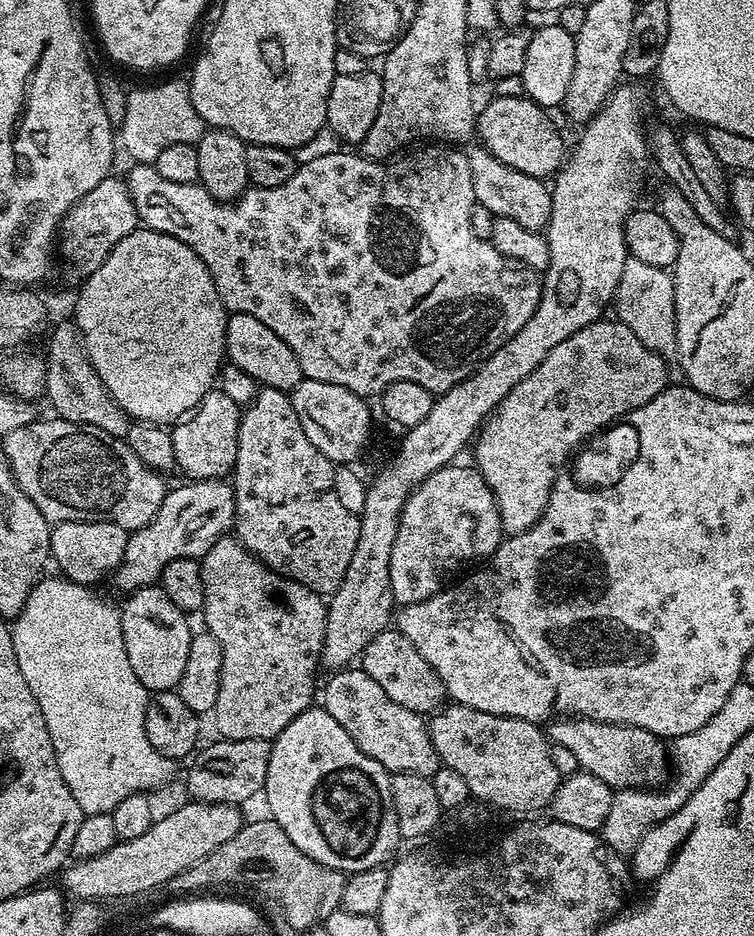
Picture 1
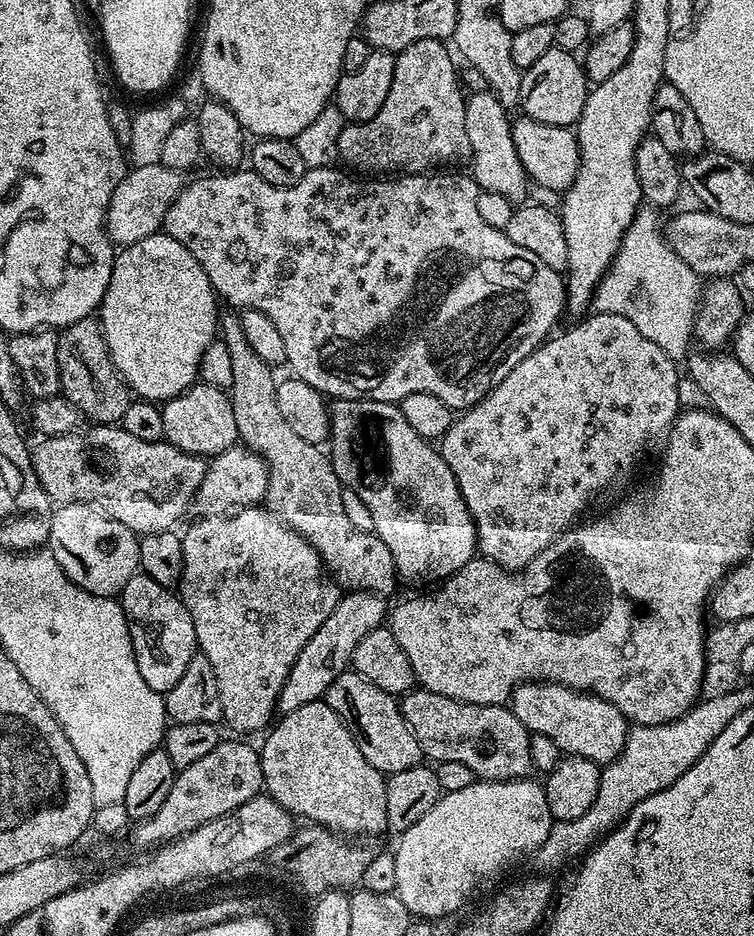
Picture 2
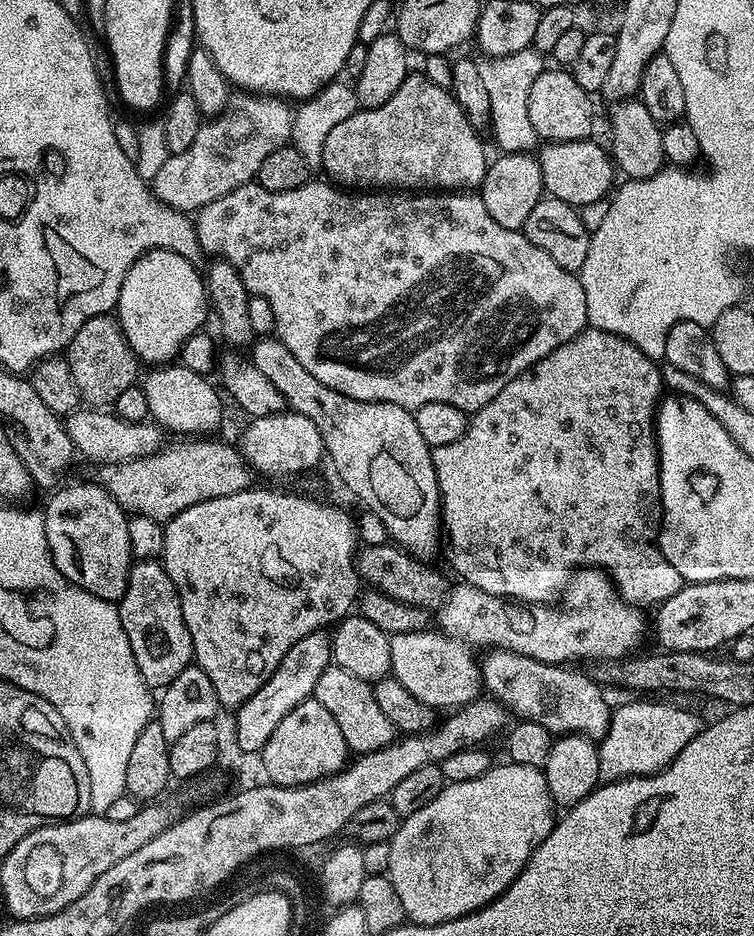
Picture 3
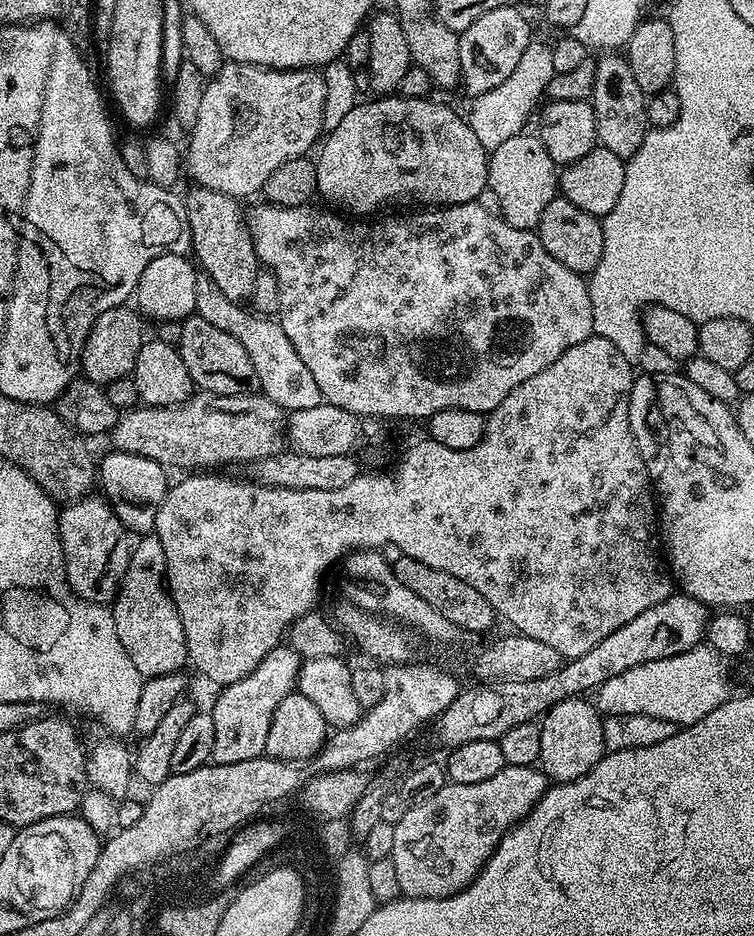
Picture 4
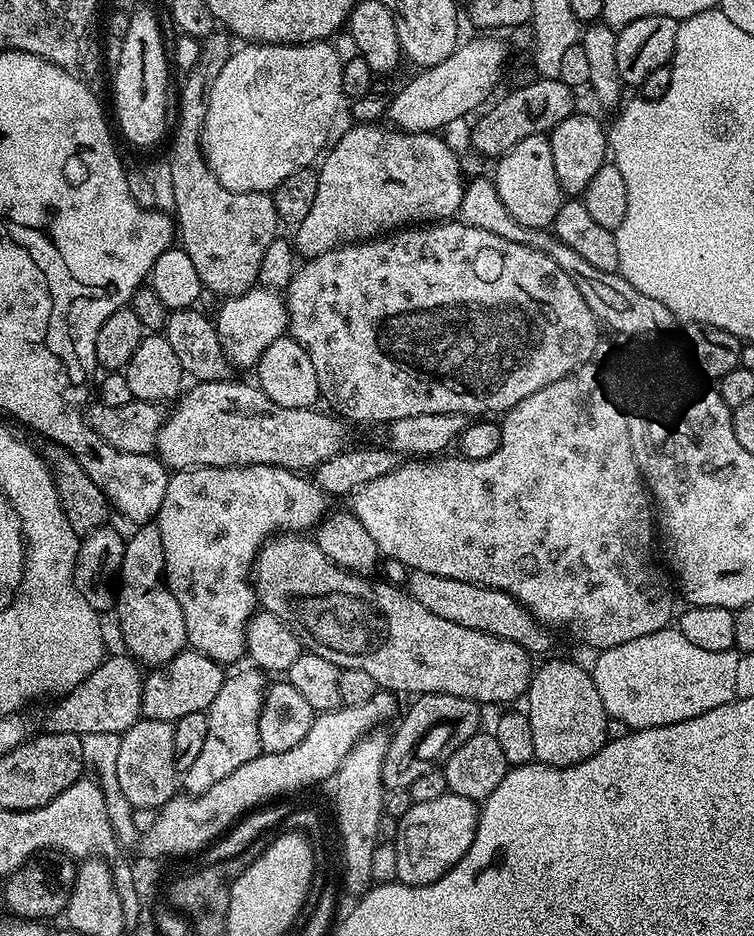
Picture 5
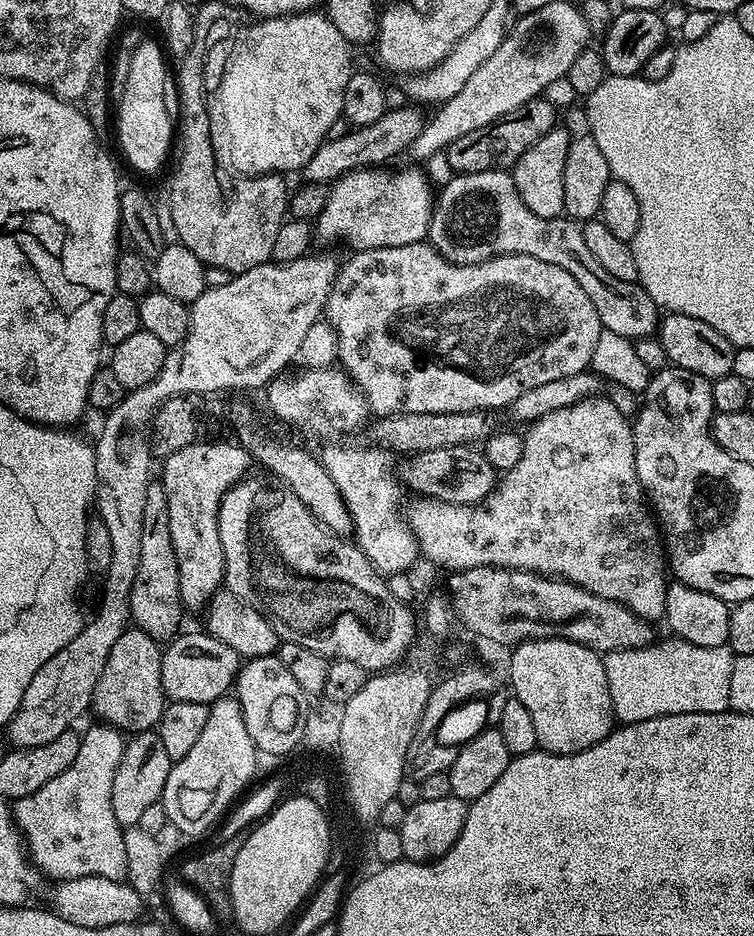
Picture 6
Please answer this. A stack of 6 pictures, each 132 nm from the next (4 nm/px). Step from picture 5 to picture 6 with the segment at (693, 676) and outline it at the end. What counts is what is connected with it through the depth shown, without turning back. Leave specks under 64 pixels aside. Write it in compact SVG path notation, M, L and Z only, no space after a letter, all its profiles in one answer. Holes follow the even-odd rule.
M677 639L669 648L631 648L603 657L606 682L610 686L612 715L624 724L646 722L670 714L726 712L730 702L730 674L734 653L727 644L694 646Z

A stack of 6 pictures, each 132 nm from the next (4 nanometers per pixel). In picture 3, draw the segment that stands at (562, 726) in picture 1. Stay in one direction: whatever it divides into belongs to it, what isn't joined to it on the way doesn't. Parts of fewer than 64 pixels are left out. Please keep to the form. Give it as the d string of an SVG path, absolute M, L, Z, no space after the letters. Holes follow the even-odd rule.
M493 648L483 656L479 661L483 691L503 704L513 717L538 722L553 734L589 736L597 742L606 734L613 705L608 704L605 689L591 680L587 671L575 672L572 666L538 662L508 648Z

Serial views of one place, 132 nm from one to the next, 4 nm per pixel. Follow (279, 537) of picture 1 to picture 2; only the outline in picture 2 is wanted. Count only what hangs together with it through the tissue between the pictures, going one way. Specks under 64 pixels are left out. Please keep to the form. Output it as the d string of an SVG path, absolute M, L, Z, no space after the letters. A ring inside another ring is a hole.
M232 315L219 317L218 336L226 342L226 347L230 350L230 359L232 359L234 382L230 395L234 406L234 422L238 426L240 440L243 447L262 457L268 468L268 489L263 503L268 511L275 514L287 528L293 528L319 554L328 575L340 585L341 589L348 592L376 592L379 596L391 597L391 592L395 590L396 584L398 585L398 573L390 550L378 539L375 531L358 530L358 526L350 522L345 508L342 507L344 488L334 470L329 453L321 445L306 442L306 438L301 438L286 423L286 418L282 418L276 401L278 380L277 377L272 377L273 365L262 362L262 358L254 354L250 342L246 342L246 333L242 331L239 315Z

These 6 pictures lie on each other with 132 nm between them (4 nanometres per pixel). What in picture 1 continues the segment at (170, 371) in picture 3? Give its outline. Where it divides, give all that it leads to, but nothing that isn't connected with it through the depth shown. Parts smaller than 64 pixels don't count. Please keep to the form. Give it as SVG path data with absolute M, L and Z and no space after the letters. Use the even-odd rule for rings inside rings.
M213 390L171 429L176 468L184 471L189 481L219 480L235 469L241 415L241 405L235 404L226 393Z

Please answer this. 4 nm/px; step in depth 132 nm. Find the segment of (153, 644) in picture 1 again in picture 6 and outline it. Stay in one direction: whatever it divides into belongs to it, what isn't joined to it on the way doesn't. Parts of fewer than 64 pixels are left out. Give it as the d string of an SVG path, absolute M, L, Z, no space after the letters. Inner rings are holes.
M160 482L149 483L146 490L146 511L142 517L142 555L128 605L132 611L131 623L158 641L171 641L181 631L178 558L174 554L174 542L170 539L170 510L166 506L166 490Z

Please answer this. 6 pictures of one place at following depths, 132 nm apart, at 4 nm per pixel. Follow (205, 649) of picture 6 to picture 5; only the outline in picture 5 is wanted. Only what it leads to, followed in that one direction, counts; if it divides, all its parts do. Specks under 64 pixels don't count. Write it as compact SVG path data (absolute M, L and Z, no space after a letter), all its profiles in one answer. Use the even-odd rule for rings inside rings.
M185 650L177 654L170 662L151 669L152 673L144 676L142 692L141 717L158 722L174 722L178 718L186 718L186 714L207 712L210 702L222 690L225 669L206 654Z

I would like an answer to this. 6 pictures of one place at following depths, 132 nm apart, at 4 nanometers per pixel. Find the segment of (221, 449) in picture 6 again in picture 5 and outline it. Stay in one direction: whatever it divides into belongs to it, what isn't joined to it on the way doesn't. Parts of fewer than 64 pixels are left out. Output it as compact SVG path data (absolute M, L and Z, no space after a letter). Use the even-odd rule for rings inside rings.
M251 464L241 468L185 468L176 470L169 475L168 485L166 486L166 498L162 498L160 512L155 518L158 530L162 534L162 550L164 551L164 582L178 598L178 606L182 606L182 618L186 618L186 634L191 651L206 654L214 662L221 666L229 666L235 660L244 660L246 656L246 630L248 621L252 619L258 608L256 599L256 589L250 579L256 561L256 554L260 551L264 541L273 534L304 534L309 530L315 529L316 525L324 519L329 511L329 497L316 487L311 479L303 480L305 477L298 472L291 472L288 468L278 466L266 466L265 464Z

